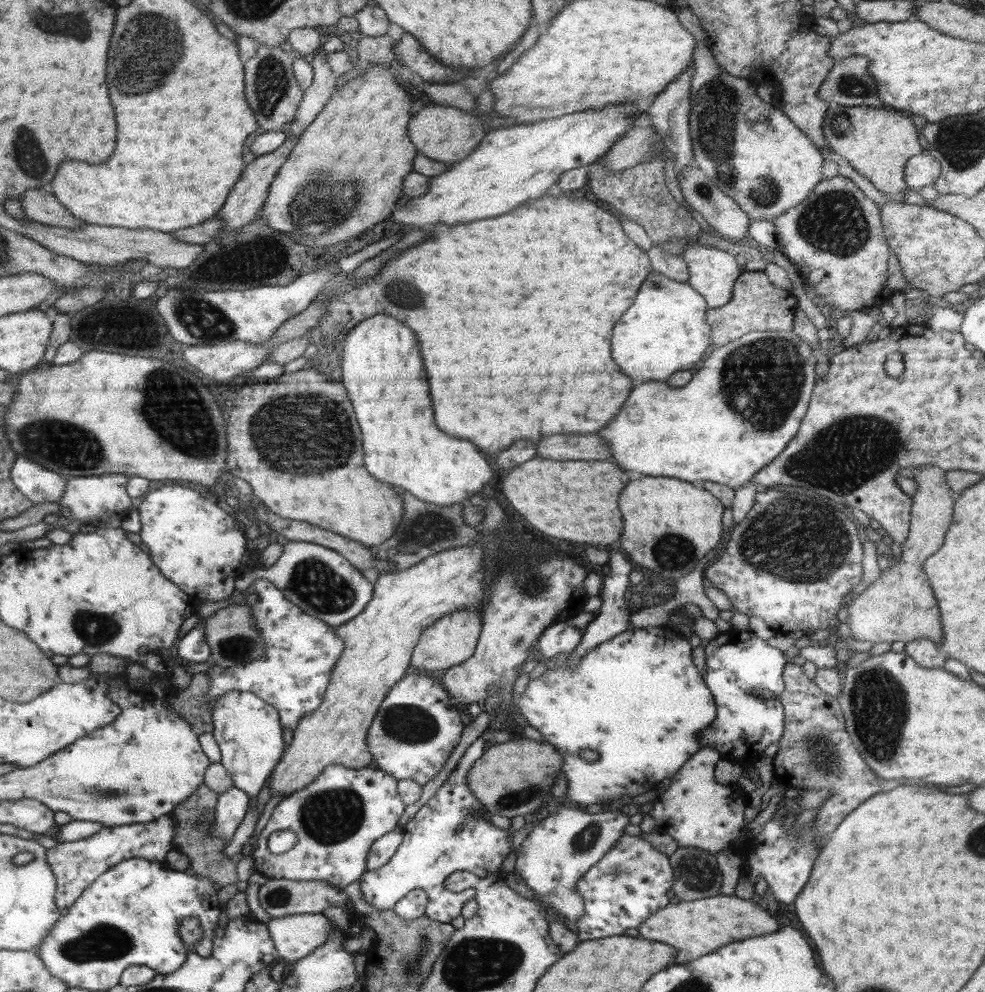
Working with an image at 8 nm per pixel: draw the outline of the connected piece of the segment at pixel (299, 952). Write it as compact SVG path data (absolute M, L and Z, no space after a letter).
M322 913L295 914L266 922L281 966L293 964L322 946L331 934L331 920Z

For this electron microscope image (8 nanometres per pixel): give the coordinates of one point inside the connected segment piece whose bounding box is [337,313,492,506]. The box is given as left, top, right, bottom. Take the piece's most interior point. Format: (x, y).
(383, 372)

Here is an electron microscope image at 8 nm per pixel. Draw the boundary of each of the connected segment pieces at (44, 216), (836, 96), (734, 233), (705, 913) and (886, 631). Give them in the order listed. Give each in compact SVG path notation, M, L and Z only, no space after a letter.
M33 188L23 192L20 204L25 216L40 224L60 228L80 228L84 223L72 216L49 189Z
M850 56L836 61L819 90L820 100L842 106L883 108L874 77L868 72L866 56Z
M695 162L679 178L679 187L684 200L695 211L695 214L700 212L706 222L715 228L715 234L721 234L722 237L735 244L748 242L748 223L751 221L748 215L738 206L734 199L726 196Z
M714 896L694 902L668 903L652 916L648 916L648 920L644 920L638 930L640 936L646 940L660 940L664 944L674 946L678 950L676 962L682 964L714 952L730 942L778 932L780 926L782 924L774 916L770 916L766 910L762 910L750 900L742 900L738 896Z
M933 464L917 469L918 474L913 478L917 489L911 497L909 534L905 546L902 546L900 561L896 560L890 569L882 571L876 581L867 584L868 587L846 606L849 614L846 623L858 641L892 643L900 640L906 643L917 638L929 638L937 646L942 642L942 624L936 598L920 566L944 544L946 532L952 524L954 494L946 482L945 470Z

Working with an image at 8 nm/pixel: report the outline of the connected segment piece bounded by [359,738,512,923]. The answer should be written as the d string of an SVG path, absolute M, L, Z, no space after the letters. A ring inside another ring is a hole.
M482 738L473 742L458 762L456 771L448 776L436 794L402 828L403 842L394 856L384 866L364 872L359 880L361 893L363 899L375 909L393 910L403 896L420 888L428 895L426 916L438 922L450 923L453 918L461 915L463 904L473 899L476 891L472 888L453 892L443 886L444 881L451 874L460 871L474 873L478 878L486 878L502 871L502 862L512 852L511 834L496 828L489 821L488 816L492 813L478 803L468 787L468 770L483 756L487 749L486 743ZM460 825L463 828L457 832Z

